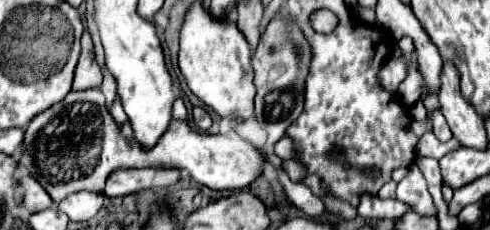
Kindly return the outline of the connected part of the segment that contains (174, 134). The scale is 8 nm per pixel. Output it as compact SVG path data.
M101 88L71 90L61 102L39 112L25 128L23 146L25 150L19 164L35 176L55 202L81 190L103 192L105 180L117 168L179 168L187 170L193 180L211 190L241 190L261 176L265 164L263 154L235 130L211 136L207 132L197 132L183 120L171 120L161 140L145 150L135 140L123 138L117 122L105 106Z

